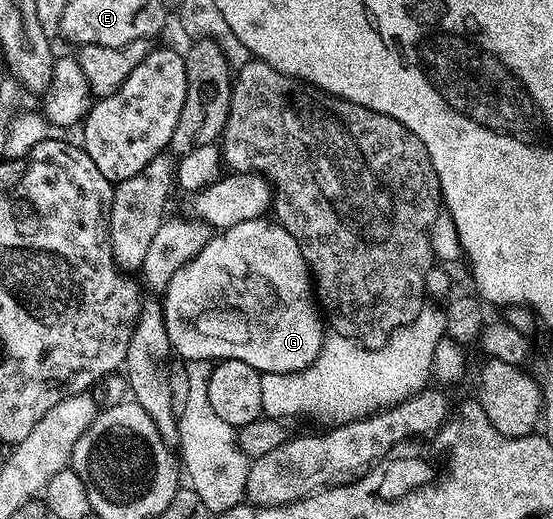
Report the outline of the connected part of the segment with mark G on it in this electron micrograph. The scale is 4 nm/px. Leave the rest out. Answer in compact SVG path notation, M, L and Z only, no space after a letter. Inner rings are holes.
M273 219L240 221L235 223L235 227L222 229L216 235L210 236L203 249L170 278L170 282L167 283L163 292L161 310L167 323L167 339L171 343L173 353L186 363L191 361L216 363L239 359L239 363L247 363L247 367L255 367L260 374L302 373L319 355L327 336L326 330L323 328L323 313L315 296L315 286L309 272L309 264L303 259L303 251L299 251L299 243L295 243L295 239L291 239L288 231Z

